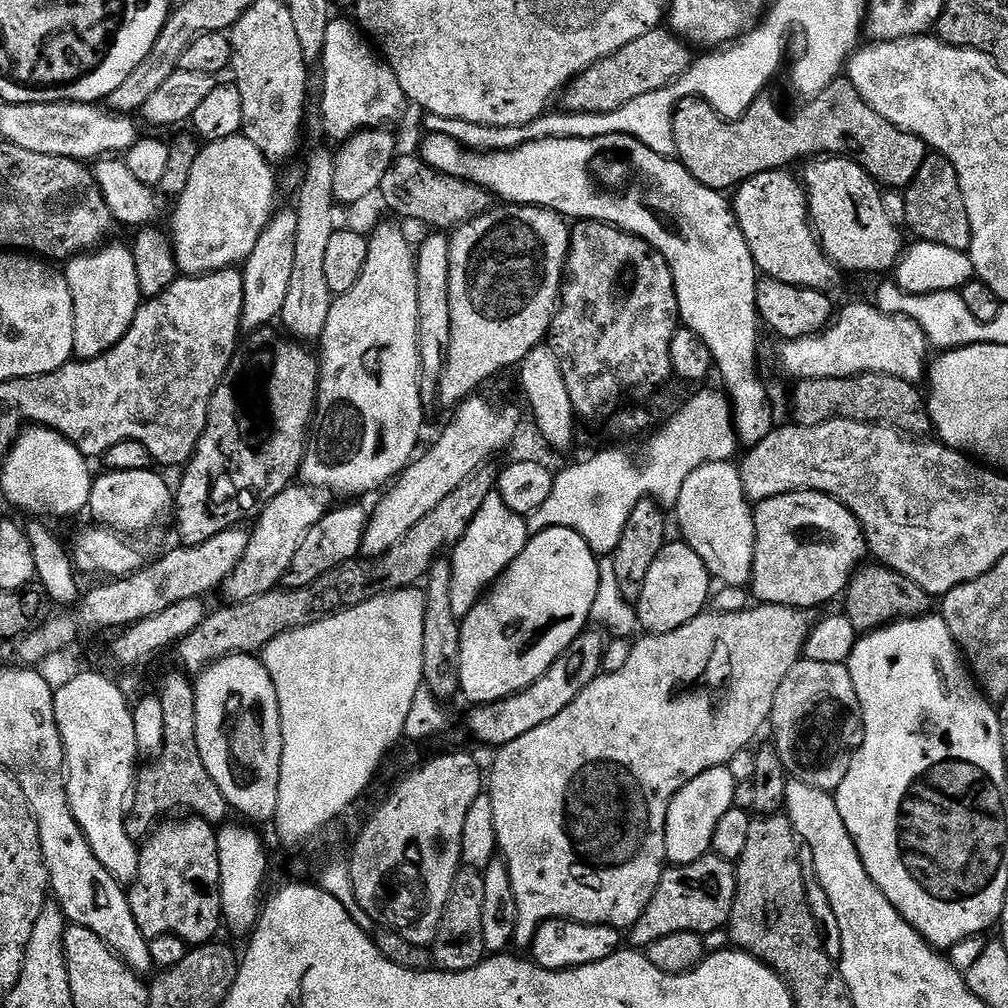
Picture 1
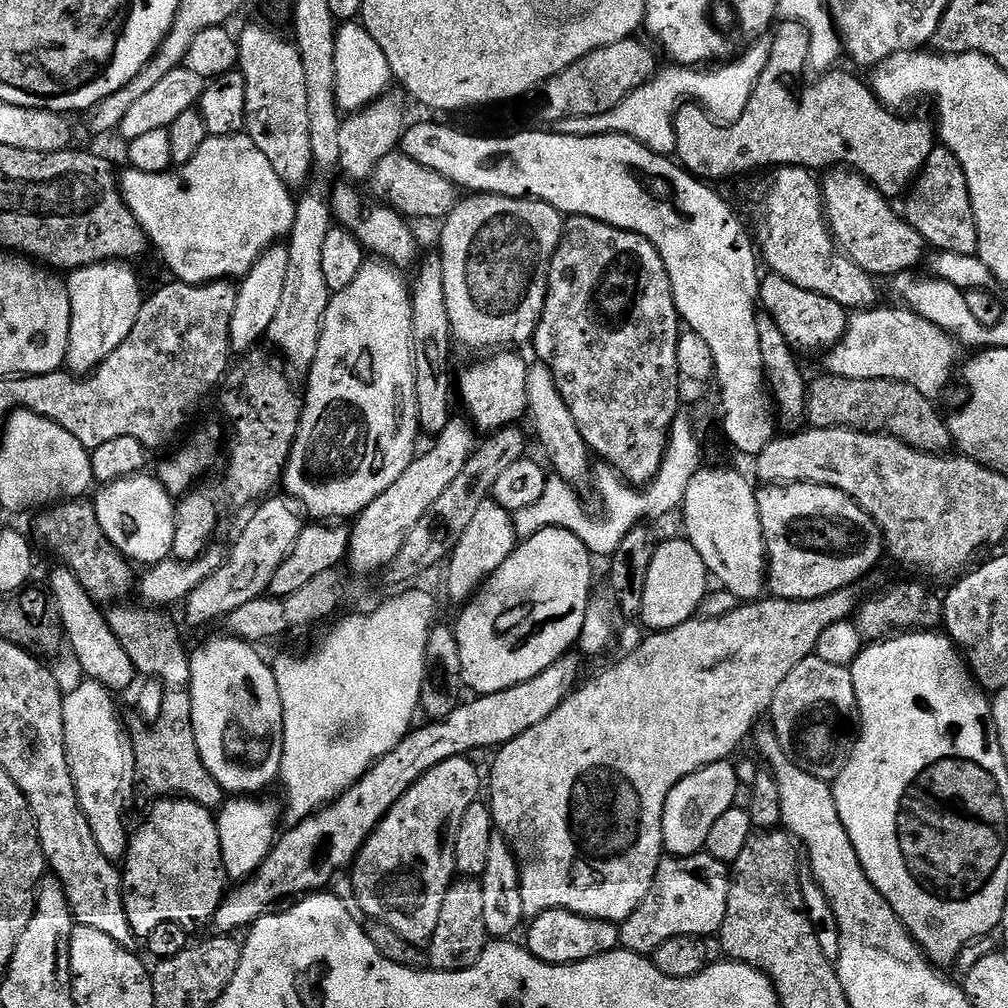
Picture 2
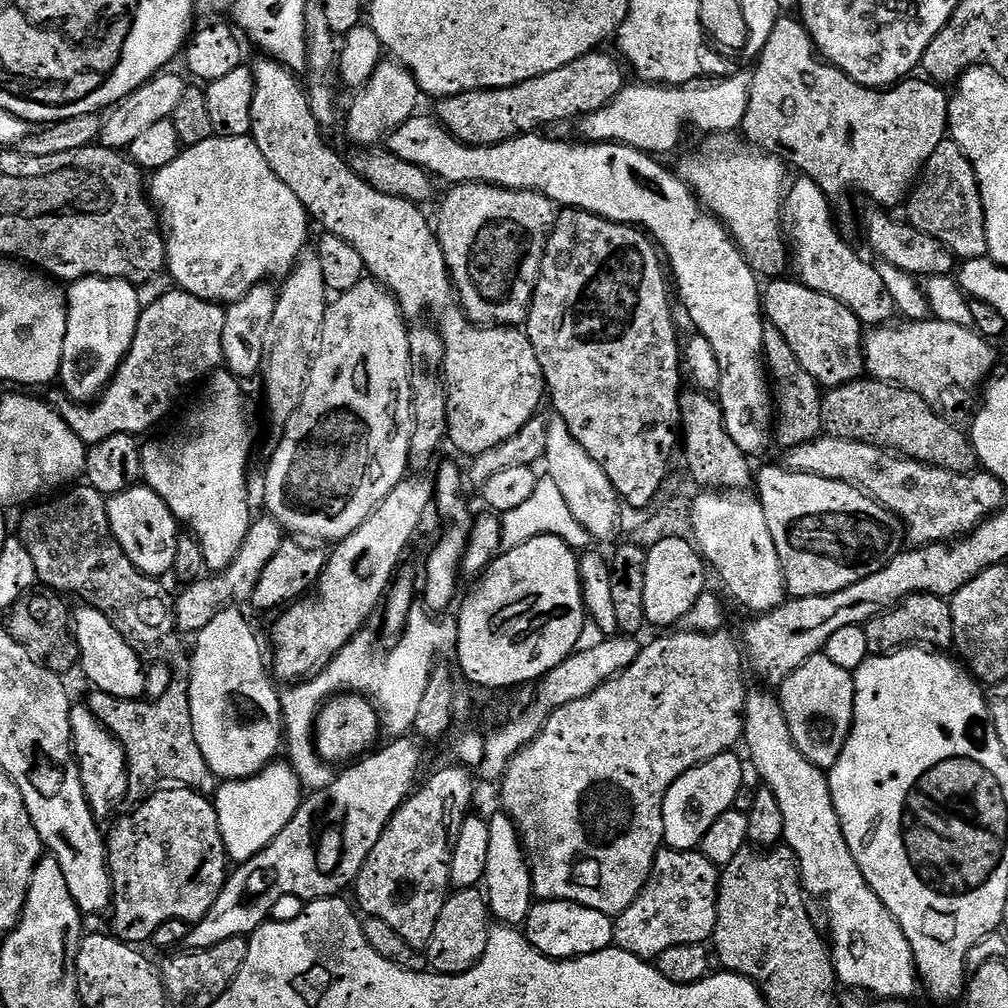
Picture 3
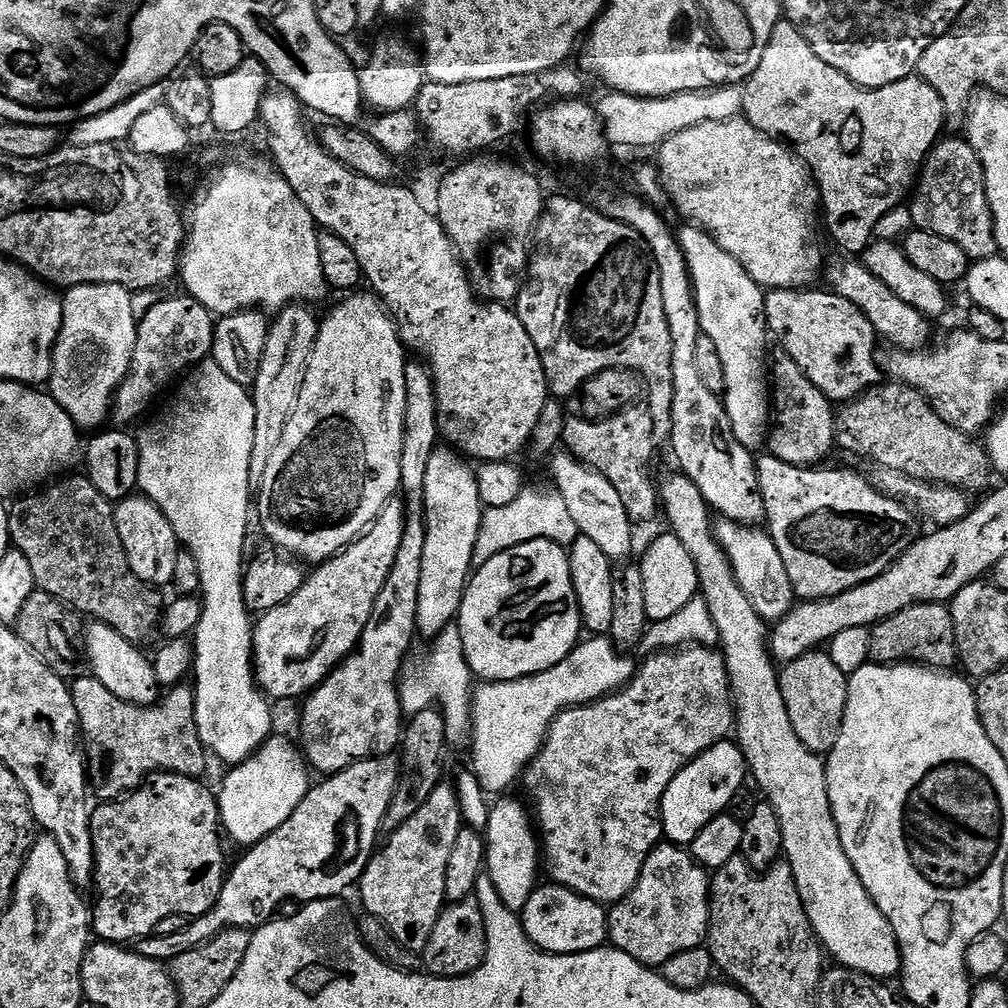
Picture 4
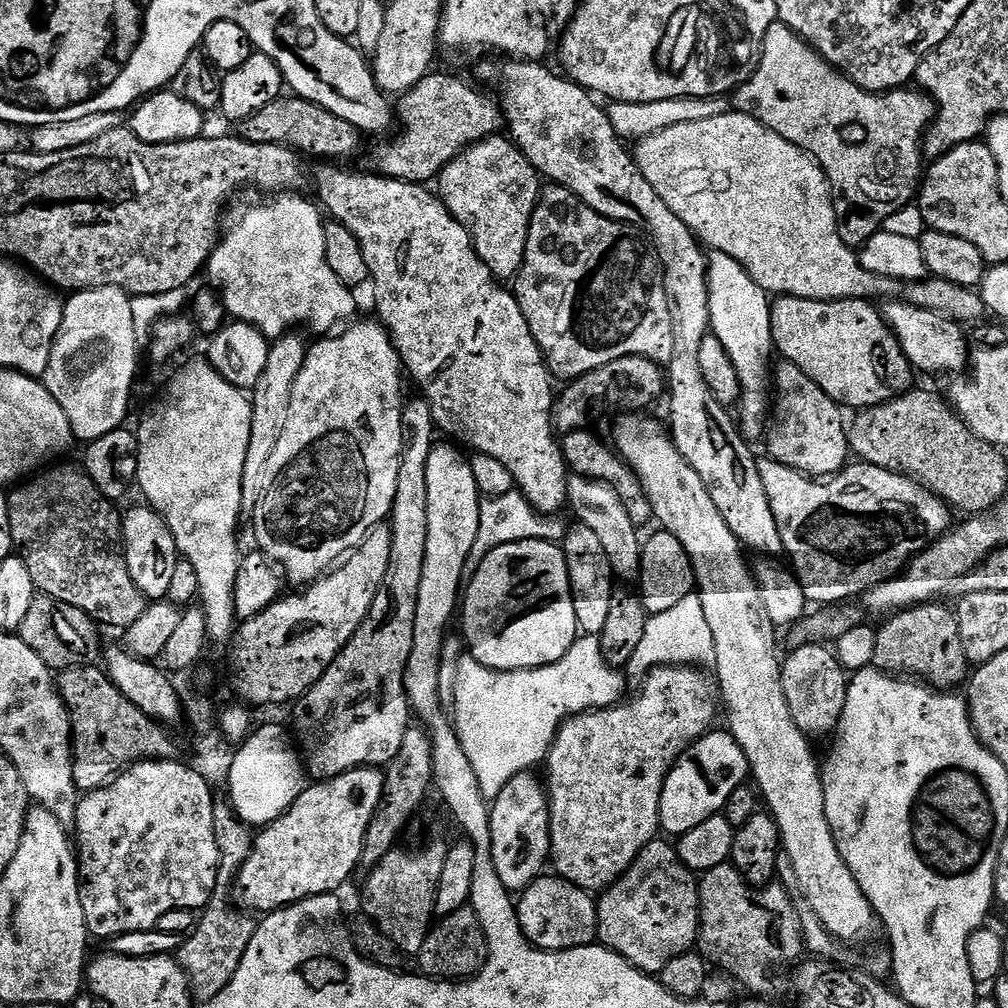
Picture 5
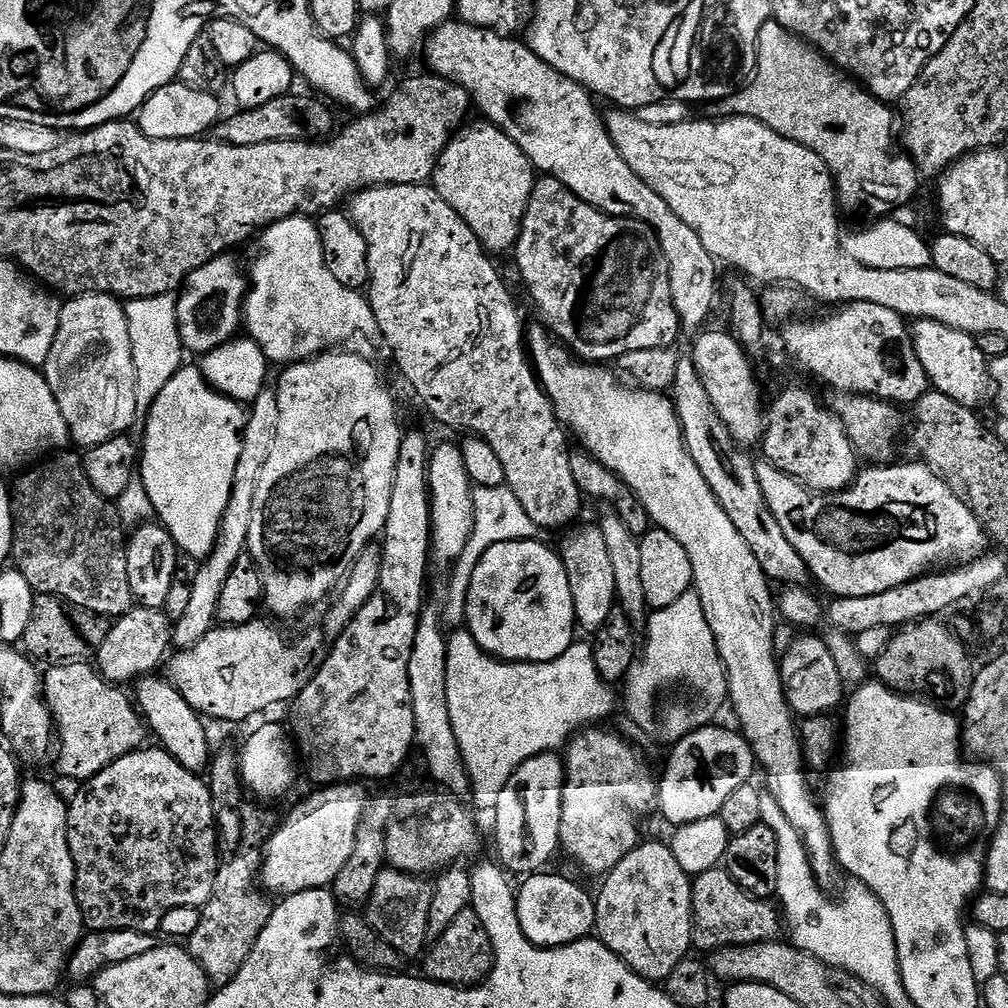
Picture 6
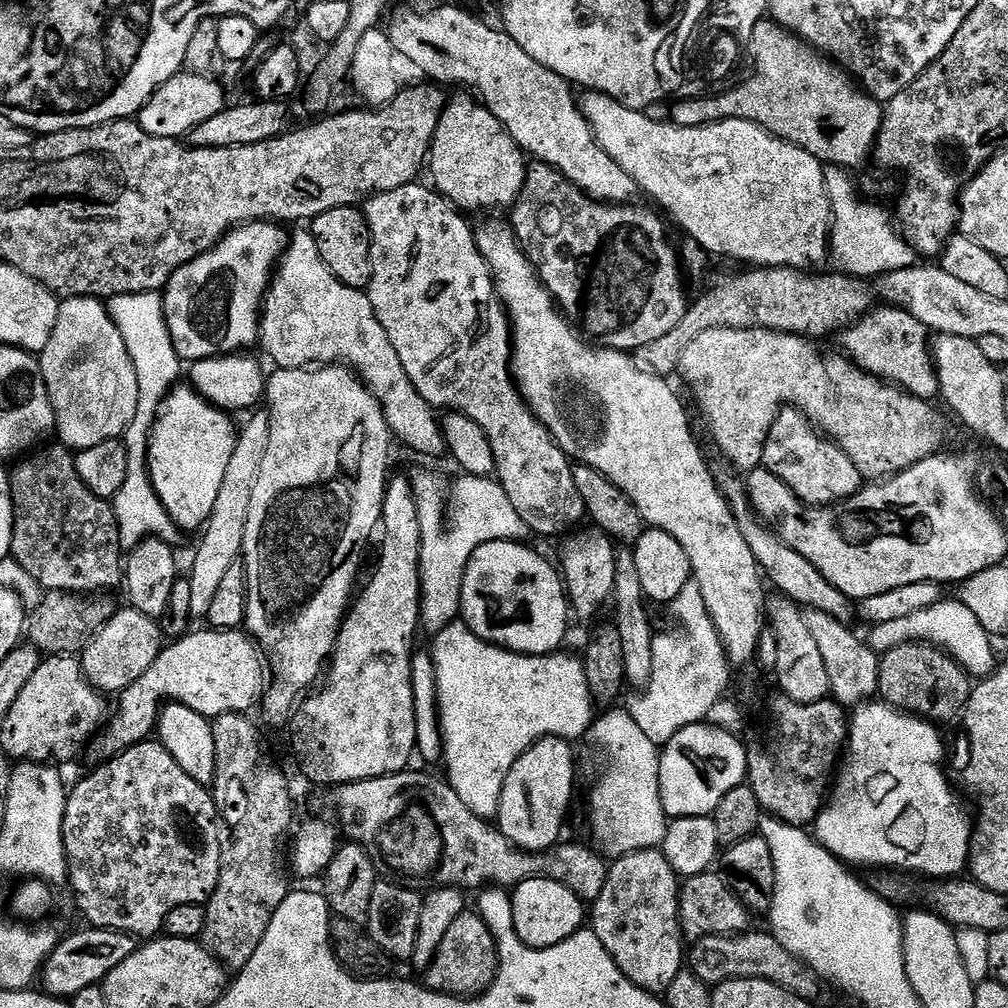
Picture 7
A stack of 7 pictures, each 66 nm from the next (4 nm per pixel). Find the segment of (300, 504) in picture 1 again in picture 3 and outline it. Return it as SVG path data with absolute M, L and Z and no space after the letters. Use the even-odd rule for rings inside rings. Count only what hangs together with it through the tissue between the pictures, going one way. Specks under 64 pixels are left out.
M271 518L253 519L250 530L230 566L222 572L205 575L189 583L181 596L175 597L176 602L176 627L181 633L195 634L202 631L210 622L214 622L216 615L224 608L240 606L251 601L254 586L258 586L258 578L262 578L262 570L266 570L266 562L278 554L280 545L286 539L286 533L278 521Z

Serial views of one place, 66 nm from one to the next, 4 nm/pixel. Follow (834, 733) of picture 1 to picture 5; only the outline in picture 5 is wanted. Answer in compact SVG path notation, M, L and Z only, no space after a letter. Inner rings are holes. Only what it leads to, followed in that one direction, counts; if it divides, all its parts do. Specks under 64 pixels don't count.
M822 644L793 648L783 657L780 673L782 690L786 690L786 702L798 730L802 730L809 738L824 736L827 732L828 735L835 733L846 706L846 690L850 679L849 673L836 659L835 651Z

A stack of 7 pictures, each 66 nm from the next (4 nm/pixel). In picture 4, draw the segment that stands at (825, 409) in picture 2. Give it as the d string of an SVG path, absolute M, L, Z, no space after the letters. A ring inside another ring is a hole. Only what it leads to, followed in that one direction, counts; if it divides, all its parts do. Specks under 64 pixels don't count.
M900 382L886 384L868 389L839 409L836 444L856 456L873 460L880 468L898 470L916 480L948 484L969 494L983 493L989 487L988 479L994 476L987 447L979 439L950 426L918 390Z

